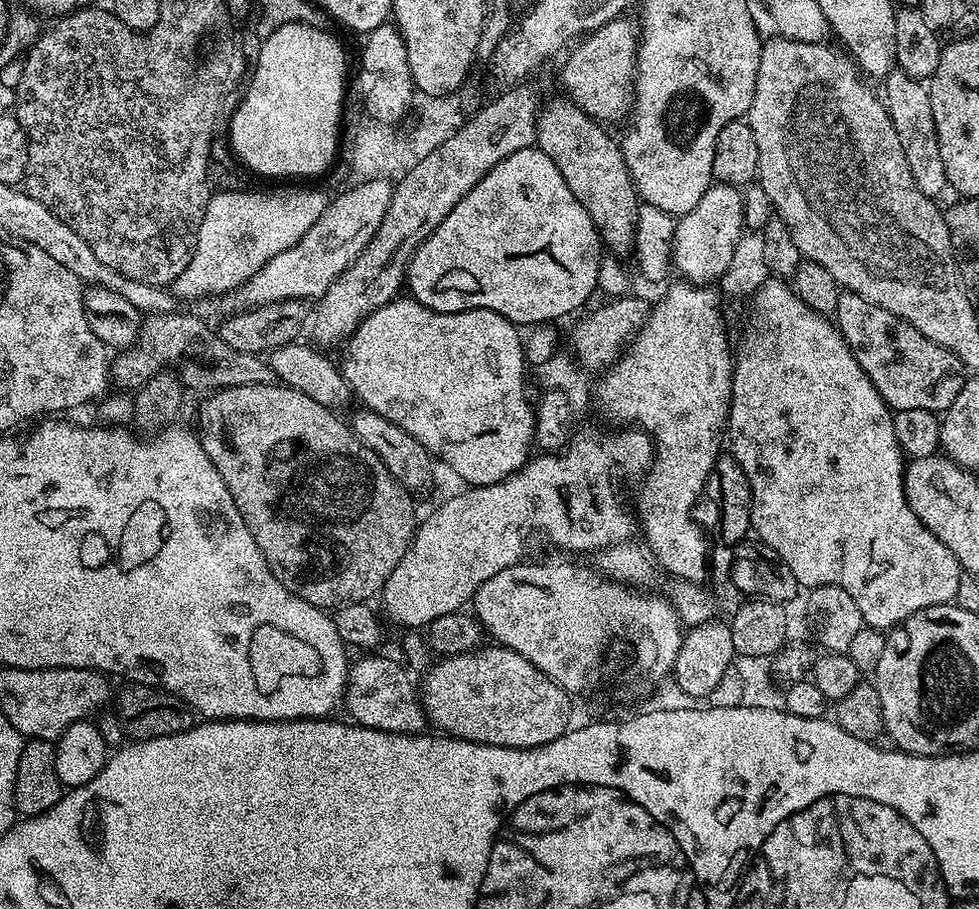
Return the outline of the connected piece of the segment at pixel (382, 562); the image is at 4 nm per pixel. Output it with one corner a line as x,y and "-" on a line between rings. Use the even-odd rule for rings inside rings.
251,384
250,386
234,386
233,388
219,389
215,394
209,395
204,404
204,412
208,417
198,427
198,435
206,454
211,460
216,461
218,474
222,474
222,482
230,490
230,498
238,506
258,550
262,550
262,558
270,566
274,578
286,586
286,590
293,592
298,598
310,602
315,608
335,610
343,608
345,604
362,604
371,601
371,596
379,597
384,591
384,583
390,578
394,566
402,562
406,550
410,546
412,536
418,527
418,515
412,505
413,497
408,489
403,488
382,466
378,454
370,450
363,442
352,433
351,427
344,424
335,415
333,409
314,402
306,394
302,394
293,388
285,388
283,384

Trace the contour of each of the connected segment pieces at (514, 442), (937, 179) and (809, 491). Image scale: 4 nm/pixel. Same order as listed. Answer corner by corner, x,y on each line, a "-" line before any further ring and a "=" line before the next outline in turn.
397,298
391,300
386,306
374,309
359,324
356,331
348,337
346,341
348,349
344,352
342,371
345,378
348,379
349,389
354,393
355,399
357,396
364,403
361,405
367,411
382,414
382,418
402,426
402,430
406,430
406,434
410,434
418,442
422,442
422,446
427,452
431,452
433,457
440,459
441,456
465,480
463,482
465,485
497,484
515,474
523,464
528,463
530,459
528,447
531,449
534,444
534,408
531,403
528,405
528,396
524,393
524,368
526,369
524,345
521,333
516,332
519,332
517,325
502,318
502,314
494,314
485,308
475,308
465,312
435,312
411,298
=
893,68
883,77
884,92
882,99
887,107
894,130
902,142
902,150
906,154
906,162
910,165
910,174
914,174
914,182
922,194
933,198
940,198
944,188
949,187
946,176
946,166
942,162
942,150
936,137
934,124
934,106
930,106
928,84
923,80
910,78
901,68
=
769,278
751,293
752,309
748,312
748,325
744,328
744,341
734,356
734,367
732,369
732,405
728,411
728,422
726,425
726,444
730,447
732,455
742,466
746,478
750,482
752,491
752,527
753,533
757,532
759,543
770,546
786,566
794,574
797,585
805,589
821,588
827,584
836,584
854,602
858,602
858,610
862,610
862,618
869,628
891,630
900,624
910,614
918,610
926,610
930,606
939,604
950,604
955,601
958,594
958,586
962,579
960,563
926,530
926,526
914,514
910,508
910,502
904,493
904,470
906,457
900,450
900,443
895,434
895,422
893,420
893,409
888,407
885,400
880,397
874,382
858,366
858,358
850,350
850,346
844,340
840,329
829,317
816,312
806,302
802,302
800,295
796,293
791,283
780,278

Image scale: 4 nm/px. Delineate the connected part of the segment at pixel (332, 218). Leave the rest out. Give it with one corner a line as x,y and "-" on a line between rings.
364,178
358,183
361,184
338,193
336,197
333,195
318,222
314,222
314,226
310,226
310,230
306,230
290,250
274,254
274,258
270,258
270,262
266,262
266,266
262,266
262,270
258,270
258,274
251,276
245,284
223,293
218,300
221,313
243,312
283,300
319,301
334,281
356,261
370,238
374,238
390,206
393,181

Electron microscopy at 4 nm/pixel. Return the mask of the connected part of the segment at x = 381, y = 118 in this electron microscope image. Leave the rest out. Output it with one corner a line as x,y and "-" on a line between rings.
395,23
378,26
378,30
363,37
364,49
360,52
360,92
364,108
376,123
389,126
396,124
408,112
414,97
414,85
410,74
410,62
406,58
404,39

